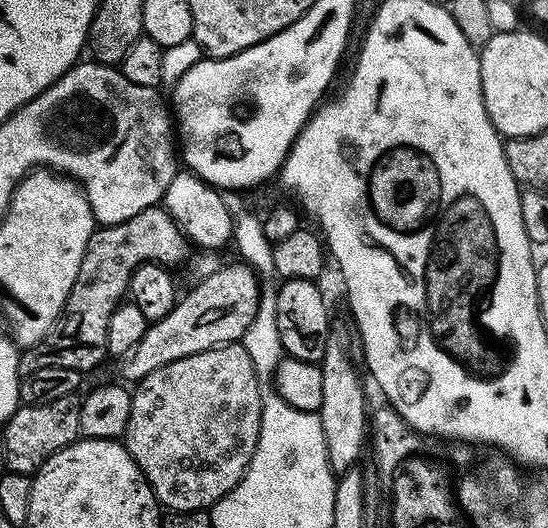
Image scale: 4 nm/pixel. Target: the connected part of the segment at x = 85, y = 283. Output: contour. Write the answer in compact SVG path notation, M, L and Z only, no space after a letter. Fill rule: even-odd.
M162 205L136 213L136 217L127 223L95 230L86 246L78 280L74 282L62 314L35 347L21 352L21 370L29 373L60 365L89 373L93 367L100 366L108 359L106 347L110 315L117 310L120 301L127 298L128 284L135 269L144 263L157 263L174 269L177 263L185 261L189 251L192 251L190 240Z

